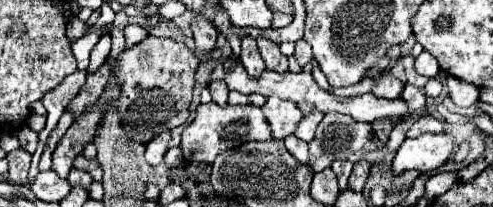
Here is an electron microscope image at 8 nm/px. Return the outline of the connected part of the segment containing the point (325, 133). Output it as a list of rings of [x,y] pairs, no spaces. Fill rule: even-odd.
[[[328,112],[316,128],[316,136],[310,142],[308,166],[312,172],[328,168],[336,158],[348,160],[362,150],[372,134],[370,124],[358,124],[352,116]]]

